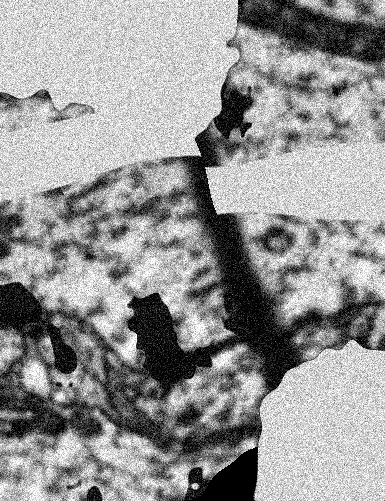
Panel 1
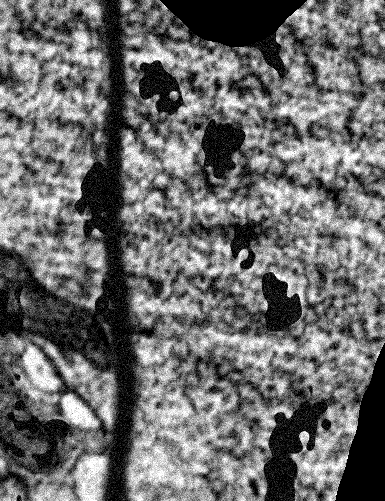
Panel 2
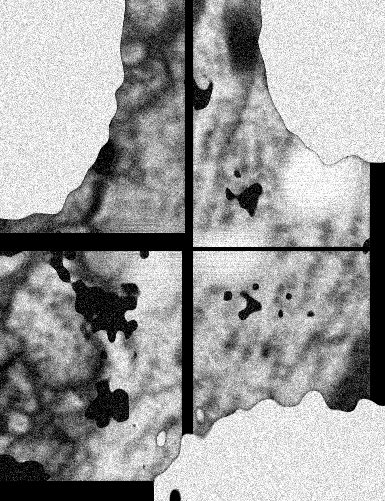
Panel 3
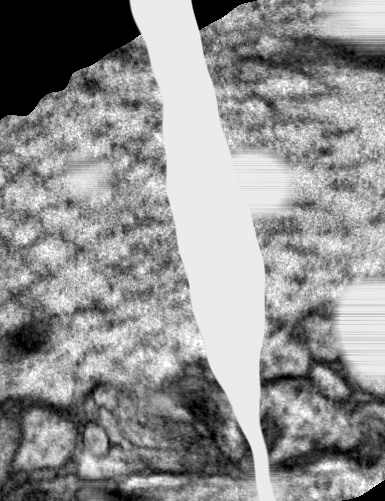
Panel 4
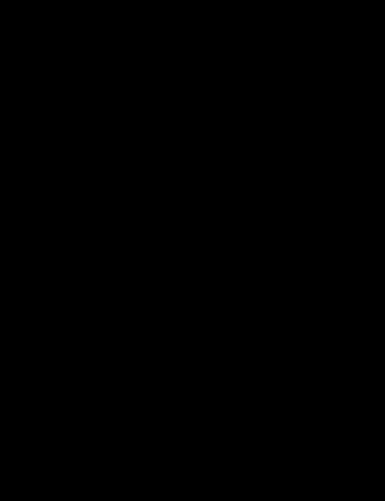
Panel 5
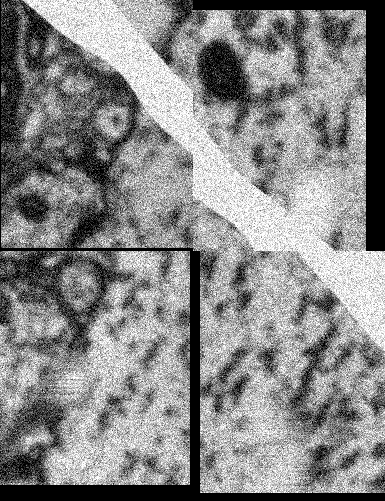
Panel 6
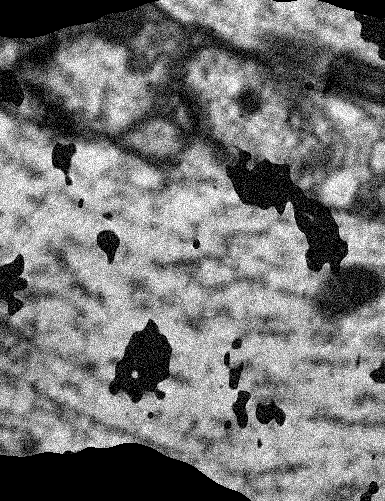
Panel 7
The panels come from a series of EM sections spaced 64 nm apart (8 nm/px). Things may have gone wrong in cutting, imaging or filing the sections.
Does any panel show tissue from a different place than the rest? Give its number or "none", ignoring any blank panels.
2

